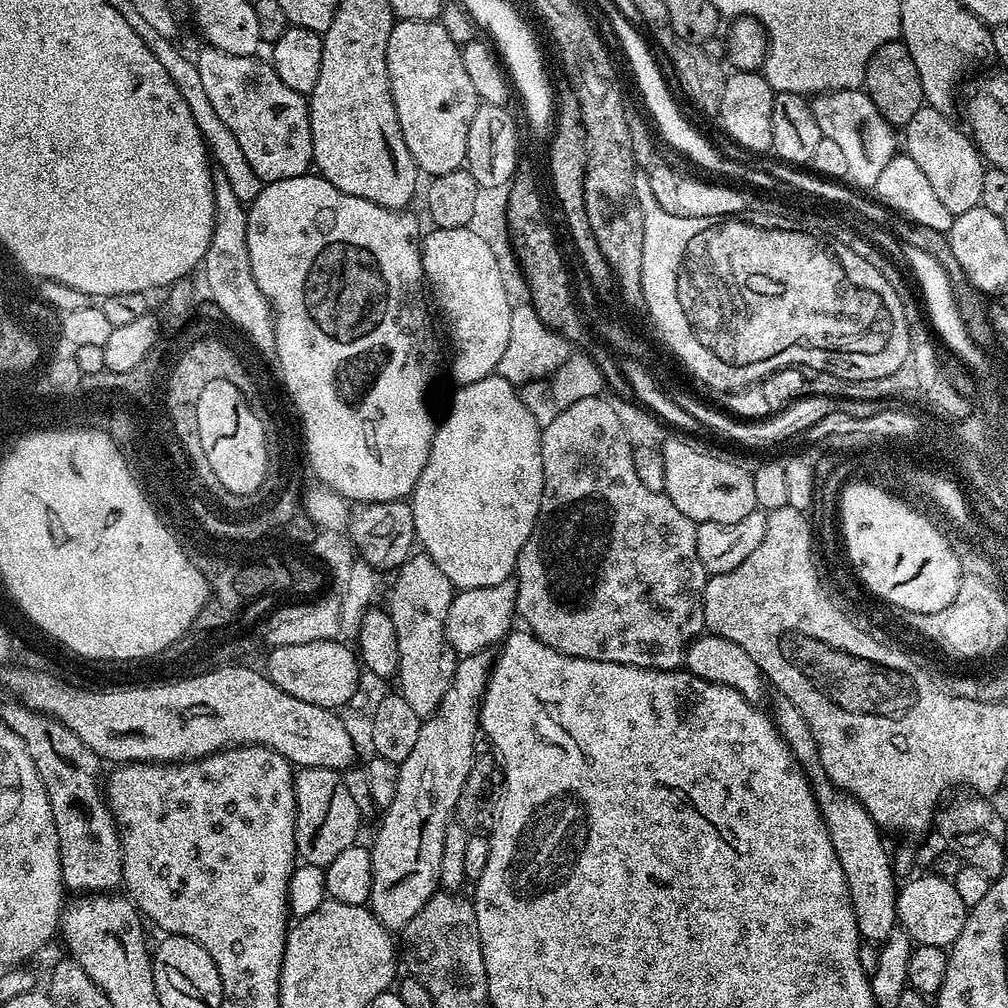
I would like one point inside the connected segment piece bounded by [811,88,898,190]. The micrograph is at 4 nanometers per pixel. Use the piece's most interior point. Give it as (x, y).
(867, 142)

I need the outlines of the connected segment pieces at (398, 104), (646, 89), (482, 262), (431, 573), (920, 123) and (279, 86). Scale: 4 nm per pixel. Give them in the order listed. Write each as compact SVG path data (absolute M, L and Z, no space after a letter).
M396 20L390 30L388 77L394 110L417 169L429 177L465 167L470 122L482 103L462 66L460 49L436 20Z
M629 21L626 24L620 24L620 40L618 44L619 47L624 47L624 56L628 59L628 64L632 67L633 74L636 75L636 84L640 87L641 94L644 95L644 104L648 107L649 112L647 112L647 115L664 143L679 153L681 157L687 158L689 156L698 167L705 168L708 172L718 172L722 176L742 178L760 188L775 189L777 187L776 180L767 169L746 168L744 165L726 158L706 137L700 136L699 130L680 113L680 108L676 105L676 100L672 97L672 92L668 89L668 84L664 81L664 76L660 73L660 68L656 65L656 60L652 57L651 50L648 49L649 41L647 39L644 41L636 32L638 32L637 25Z
M437 228L432 232L425 231L420 240L420 258L424 267L425 281L430 285L430 292L436 295L436 304L444 315L446 323L452 327L452 336L456 341L452 348L456 353L452 356L452 376L457 385L478 382L482 378L493 375L499 366L499 359L506 351L509 341L510 316L513 301L508 301L508 288L504 285L504 272L496 261L496 252L479 236L467 228Z
M425 552L413 553L400 565L395 576L396 581L392 584L392 593L388 596L386 611L389 618L393 620L398 642L398 658L400 659L398 692L406 698L406 702L410 702L414 714L427 718L434 714L434 710L438 710L446 690L450 690L450 682L454 678L456 669L458 656L444 637L444 623L447 611L450 610L454 589L446 576L442 574L442 570L438 569L437 564Z
M920 108L918 114L914 114L914 118L903 125L902 148L907 156L914 158L918 170L926 174L934 195L942 202L942 206L946 206L946 210L950 210L953 217L980 207L986 161L973 144L971 135L963 127L960 129L958 125L951 124L948 119L945 113L933 108Z
M204 46L200 53L194 56L199 77L202 78L203 89L210 98L211 106L218 118L234 134L243 157L249 162L251 170L264 184L282 182L286 178L307 176L312 163L312 135L310 134L310 118L308 117L308 101L305 93L290 90L280 78L267 59L260 60L259 55L239 56L226 54L211 46Z

